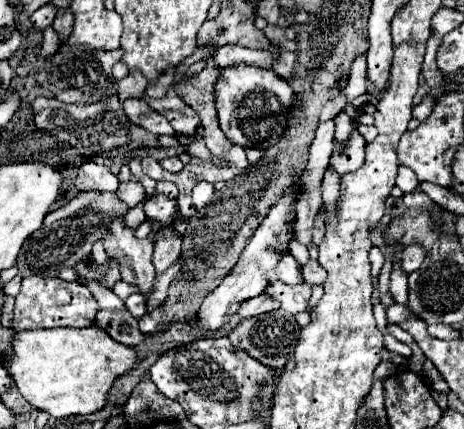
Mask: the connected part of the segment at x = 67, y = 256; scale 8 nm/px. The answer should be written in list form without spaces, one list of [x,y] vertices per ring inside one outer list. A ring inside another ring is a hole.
[[[102,192],[88,208],[82,208],[80,212],[60,222],[54,222],[48,228],[40,228],[38,232],[34,232],[34,236],[30,236],[30,240],[26,240],[26,244],[22,244],[22,252],[18,254],[18,262],[16,262],[20,276],[22,278],[28,278],[28,276],[54,278],[60,274],[60,270],[74,268],[78,260],[84,260],[90,256],[92,244],[96,240],[106,238],[112,218],[120,218],[126,212],[128,212],[128,206],[114,192]]]

